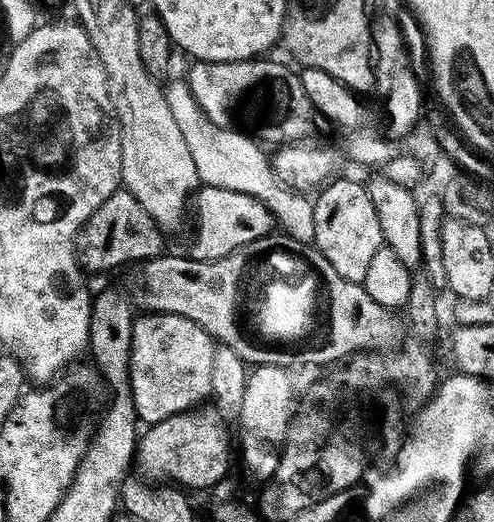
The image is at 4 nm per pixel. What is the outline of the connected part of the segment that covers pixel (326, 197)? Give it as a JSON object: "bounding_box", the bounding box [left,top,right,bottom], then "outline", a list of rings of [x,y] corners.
{"bounding_box":[311,179,383,284],"outline":[[[337,179],[326,182],[320,188],[318,198],[314,198],[314,237],[311,240],[312,246],[317,248],[319,253],[327,257],[332,268],[347,281],[364,284],[367,277],[367,268],[370,267],[375,253],[383,246],[383,229],[379,229],[379,213],[374,196],[369,195],[369,191],[361,183],[356,183],[353,179]]]}

